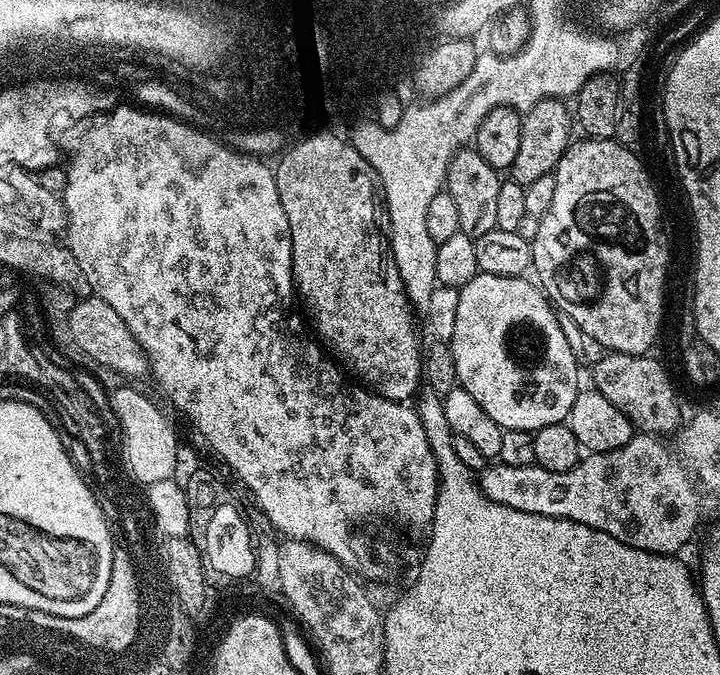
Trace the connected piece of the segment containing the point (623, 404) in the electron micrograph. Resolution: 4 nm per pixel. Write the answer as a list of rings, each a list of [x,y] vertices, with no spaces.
[[[608,352],[592,372],[595,391],[601,392],[622,414],[628,416],[633,429],[661,438],[681,427],[680,404],[676,401],[676,388],[668,372],[655,360],[655,355],[631,356],[625,352]]]

